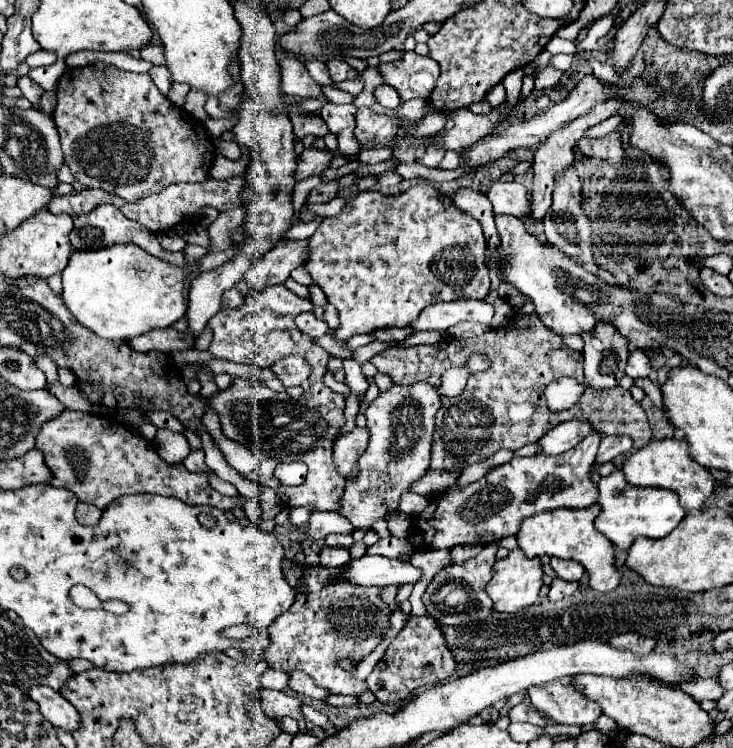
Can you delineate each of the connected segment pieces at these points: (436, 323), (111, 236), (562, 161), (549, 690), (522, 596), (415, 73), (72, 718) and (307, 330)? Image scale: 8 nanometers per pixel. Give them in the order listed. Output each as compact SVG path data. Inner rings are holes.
M455 300L455 302L437 302L427 306L421 316L411 324L413 330L447 330L463 320L475 320L491 324L493 304L485 300Z
M103 204L103 206L97 206L93 212L89 214L83 214L79 218L75 218L75 228L71 230L69 234L69 240L71 240L71 246L73 250L97 250L97 248L105 248L105 246L113 246L113 244L135 244L139 248L143 248L145 252L149 252L151 256L157 256L165 261L170 262L177 266L183 266L185 262L185 256L183 252L168 252L163 250L157 242L157 236L147 230L145 226L141 226L139 222L135 220L129 220L125 218L115 206L109 206L109 204Z
M607 98L605 102L601 102L595 108L591 108L587 114L583 114L583 116L575 118L573 122L569 122L565 128L553 132L545 140L545 144L541 144L535 150L535 156L533 156L533 172L535 174L533 174L533 190L531 190L531 212L529 212L531 220L541 222L545 218L545 214L547 214L547 210L551 206L551 196L553 196L553 182L555 182L553 176L555 176L555 172L559 172L559 170L563 170L563 168L567 168L567 166L573 164L573 160L575 160L573 148L585 136L585 130L591 128L591 126L595 126L595 124L599 124L599 122L603 122L603 120L607 120L607 118L611 118L613 114L617 114L619 108L621 108L621 104L623 102L619 98Z
M573 678L533 686L527 694L533 706L557 724L593 724L603 714L593 700L585 700L585 696L573 688Z
M517 548L517 550L511 550L509 556L505 556L503 560L495 562L495 566L493 566L493 578L485 586L485 592L493 600L493 610L495 612L513 614L513 612L519 612L519 610L527 608L527 606L535 604L535 600L539 596L539 588L543 586L541 578L543 578L541 560L539 558L527 558Z
M405 52L403 58L397 62L379 64L379 72L385 78L385 82L399 92L401 100L427 100L435 88L439 64L433 62L429 56Z
M35 686L29 690L29 696L39 704L41 714L55 726L65 732L75 732L79 726L79 714L71 702L67 702L59 692L49 686Z
M305 312L305 314L297 316L295 324L297 324L297 328L299 328L303 334L307 334L309 338L319 338L319 336L323 336L323 334L329 332L327 322L317 320L317 318L313 316L313 312Z

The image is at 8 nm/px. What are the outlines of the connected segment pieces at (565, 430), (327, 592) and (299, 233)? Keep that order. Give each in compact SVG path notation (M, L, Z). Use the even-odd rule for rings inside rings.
M569 420L569 422L559 424L557 428L549 430L539 440L539 444L543 448L543 454L557 456L561 452L567 452L567 450L575 448L591 432L593 432L593 426L589 424L589 420Z
M283 560L285 580L293 588L299 584L299 580L303 580L309 586L309 592L297 594L289 612L281 614L269 626L271 646L265 650L263 656L273 670L303 670L315 680L315 684L327 688L331 694L357 696L367 690L367 684L355 680L351 672L343 672L341 668L337 668L335 662L345 656L351 656L359 662L367 654L371 654L389 630L389 608L379 598L379 586L363 588L349 582L325 584L327 576L333 572L335 568L305 566Z
M317 216L315 220L311 220L311 222L299 222L299 224L295 224L291 230L289 230L289 234L285 236L285 238L295 238L295 240L305 240L305 238L311 238L313 236L313 232L315 232L315 228L319 226L323 222L323 216Z

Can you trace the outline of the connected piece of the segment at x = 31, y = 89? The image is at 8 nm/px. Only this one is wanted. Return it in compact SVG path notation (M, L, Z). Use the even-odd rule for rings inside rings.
M19 76L19 78L17 78L17 86L21 88L23 96L25 96L33 106L37 106L37 104L39 104L41 94L45 92L45 90L43 90L37 82L33 82L29 76Z

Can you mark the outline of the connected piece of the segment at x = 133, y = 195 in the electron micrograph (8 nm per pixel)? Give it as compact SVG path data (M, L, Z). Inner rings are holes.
M103 62L67 70L59 78L53 120L59 130L65 164L75 180L83 188L101 188L127 202L137 202L145 196L157 194L173 182L203 182L215 156L215 148L203 122L167 100L157 90L149 74L123 72Z

